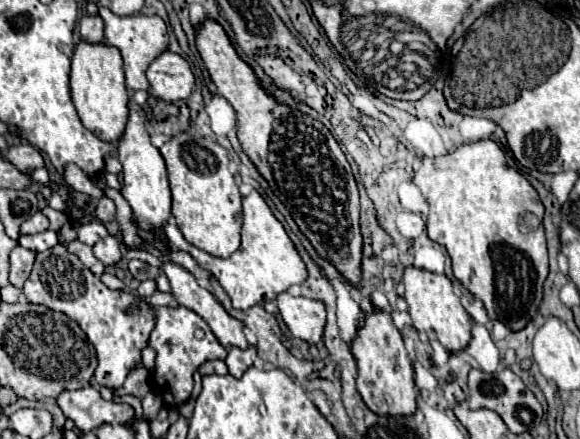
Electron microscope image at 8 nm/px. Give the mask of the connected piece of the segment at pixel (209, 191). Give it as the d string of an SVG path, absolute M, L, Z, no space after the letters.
M181 133L159 151L167 163L171 183L171 213L187 243L221 259L233 255L241 245L243 211L237 181L229 171L227 149L209 137Z

